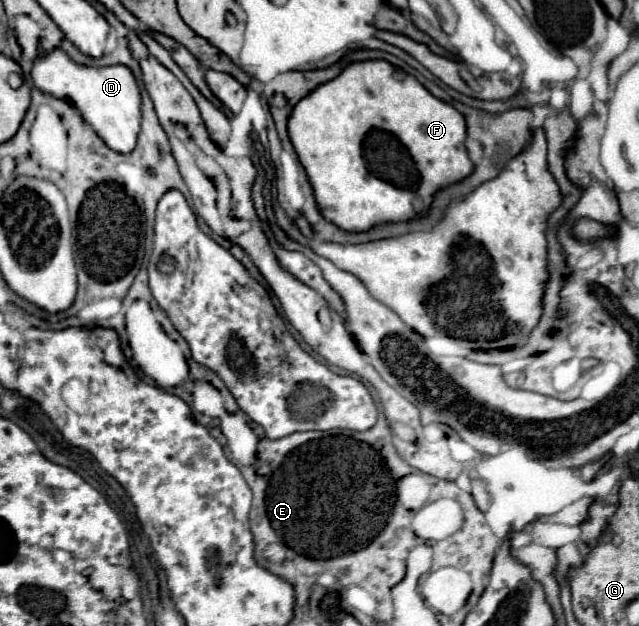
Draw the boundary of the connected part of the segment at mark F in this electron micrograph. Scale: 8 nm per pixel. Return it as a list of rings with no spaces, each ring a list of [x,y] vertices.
[[[382,59],[380,61],[350,63],[350,67],[346,67],[346,71],[342,71],[342,75],[338,75],[338,79],[332,79],[330,83],[322,83],[322,87],[318,87],[318,91],[310,91],[310,95],[306,95],[306,99],[302,99],[302,103],[298,103],[298,107],[294,107],[294,111],[290,113],[288,135],[290,135],[290,141],[294,143],[298,159],[302,163],[304,171],[306,171],[306,177],[312,185],[312,189],[314,189],[314,197],[316,197],[316,203],[318,203],[318,209],[320,209],[322,217],[336,223],[344,231],[366,231],[366,229],[370,229],[378,223],[384,223],[384,221],[412,219],[412,215],[420,215],[428,209],[436,189],[440,189],[442,185],[450,185],[450,183],[456,183],[456,181],[464,179],[474,169],[474,165],[468,157],[466,145],[464,145],[466,121],[464,121],[462,113],[456,111],[452,105],[436,99],[412,75],[400,73],[398,67],[394,67],[392,63],[382,61]]]

